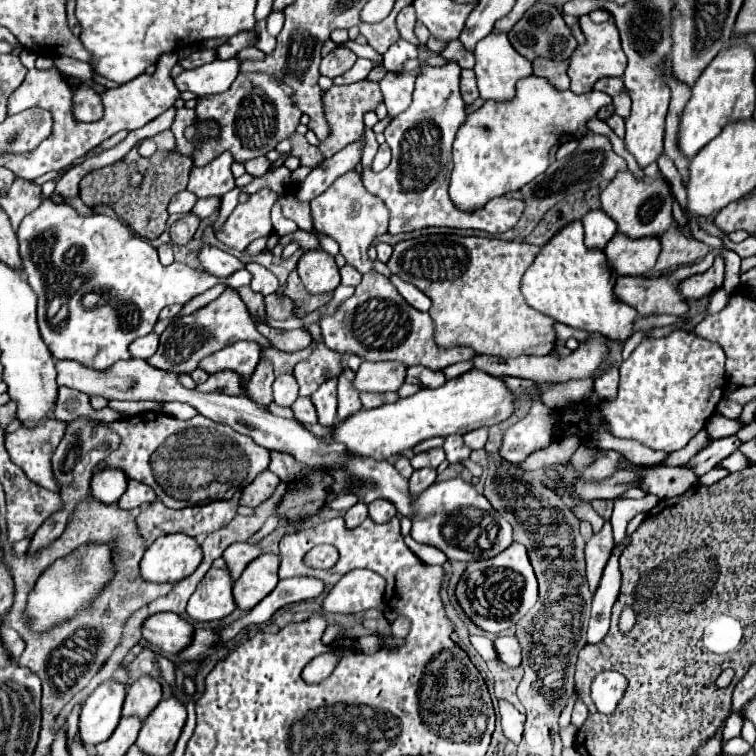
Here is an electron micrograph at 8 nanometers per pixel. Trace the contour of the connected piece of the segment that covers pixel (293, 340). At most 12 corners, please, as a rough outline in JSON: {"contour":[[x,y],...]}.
{"contour":[[265,324],[257,330],[281,352],[311,346],[311,336],[299,330],[275,330]]}

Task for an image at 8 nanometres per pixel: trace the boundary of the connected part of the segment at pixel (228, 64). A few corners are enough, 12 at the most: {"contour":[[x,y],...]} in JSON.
{"contour":[[215,60],[175,76],[195,96],[229,90],[239,60]]}

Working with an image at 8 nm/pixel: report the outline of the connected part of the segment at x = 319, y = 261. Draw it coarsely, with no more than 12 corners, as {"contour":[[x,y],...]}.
{"contour":[[305,250],[299,278],[311,294],[333,292],[339,268],[325,250]]}

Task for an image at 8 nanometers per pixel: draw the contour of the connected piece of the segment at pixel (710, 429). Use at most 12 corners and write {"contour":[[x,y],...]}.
{"contour":[[713,415],[705,424],[711,440],[737,434],[741,423]]}

